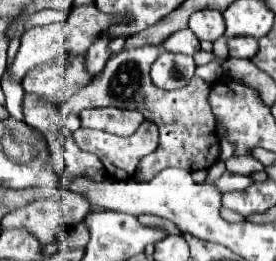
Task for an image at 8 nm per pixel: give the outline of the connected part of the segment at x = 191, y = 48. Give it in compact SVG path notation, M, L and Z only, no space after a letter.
M185 28L185 30L171 34L171 38L167 38L167 42L163 42L163 48L167 52L179 52L179 54L193 56L199 50L199 40L189 28Z

